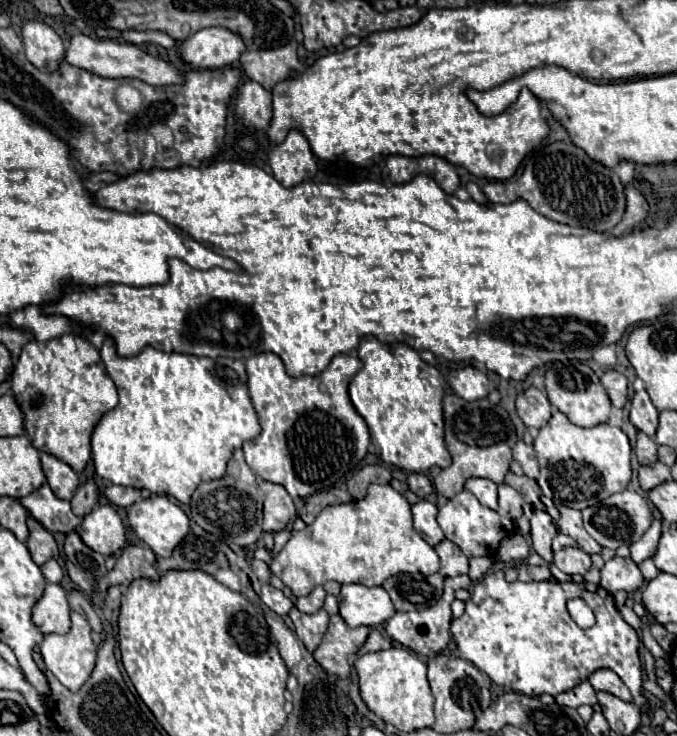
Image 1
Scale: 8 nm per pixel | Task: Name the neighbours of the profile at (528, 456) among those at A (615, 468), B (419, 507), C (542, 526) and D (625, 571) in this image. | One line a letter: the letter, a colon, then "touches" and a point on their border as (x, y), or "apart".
A: touches (536, 456)
B: apart
C: apart
D: apart

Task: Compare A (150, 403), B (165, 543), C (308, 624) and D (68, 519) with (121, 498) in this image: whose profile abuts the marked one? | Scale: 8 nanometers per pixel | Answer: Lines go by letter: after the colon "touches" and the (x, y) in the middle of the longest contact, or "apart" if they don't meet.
A: touches (124, 485)
B: touches (134, 503)
C: apart
D: apart

